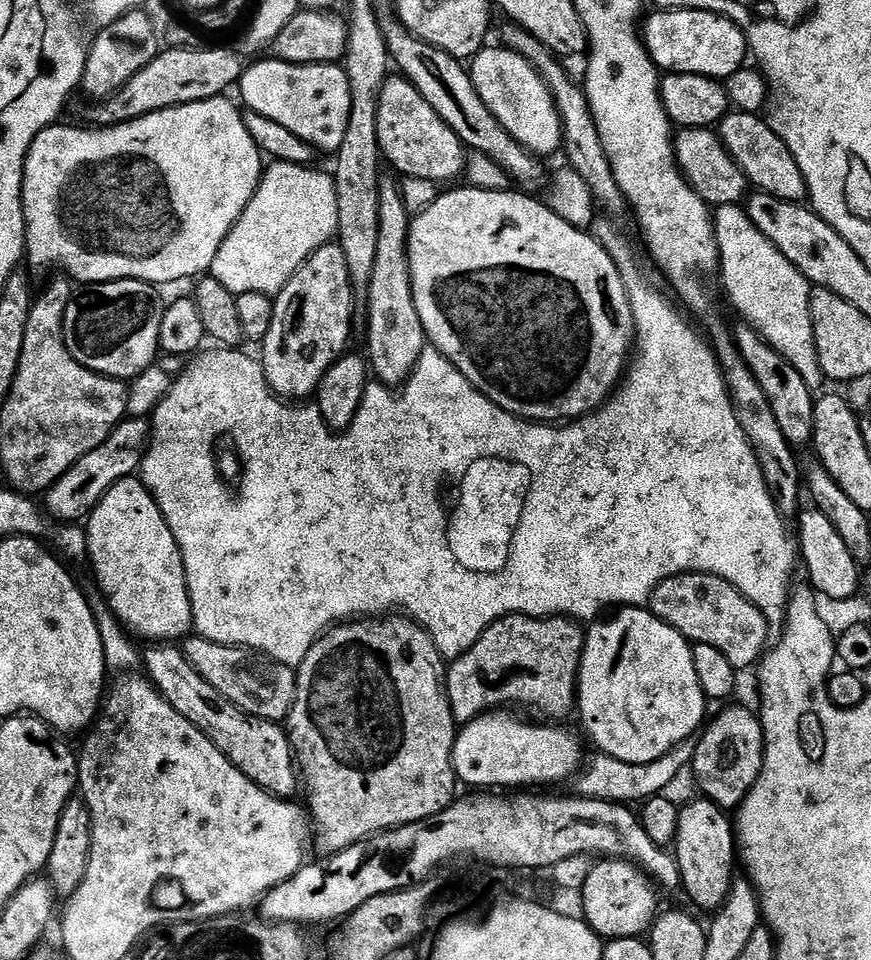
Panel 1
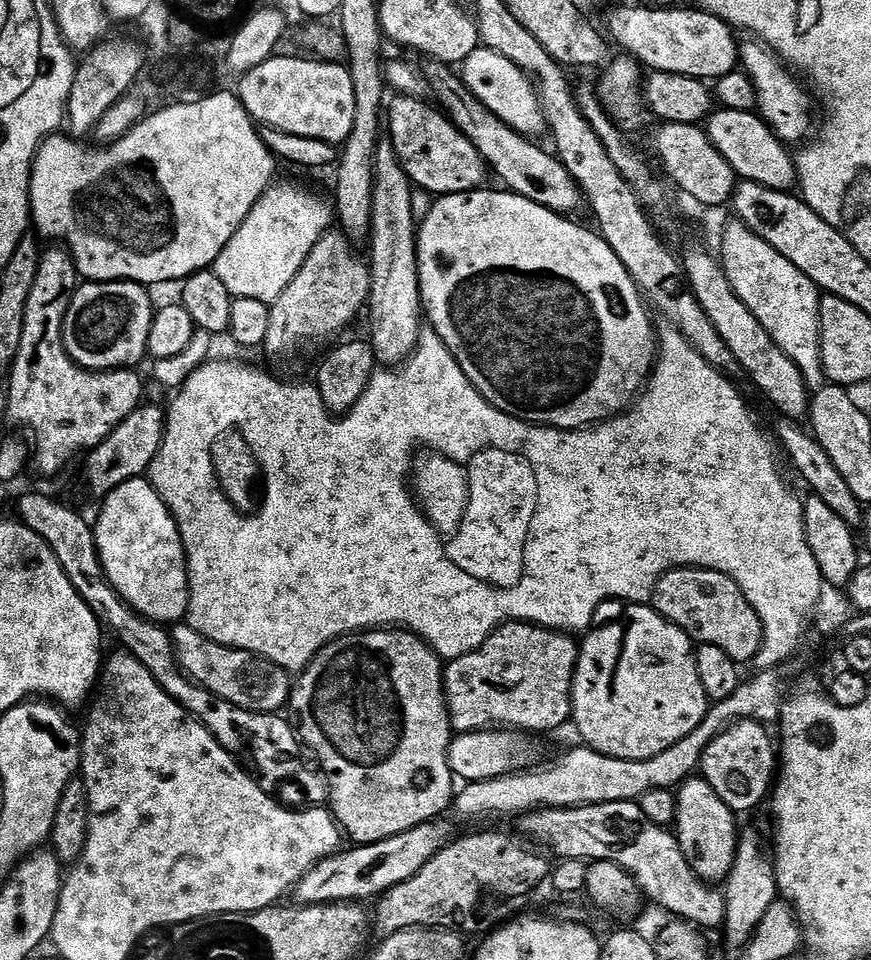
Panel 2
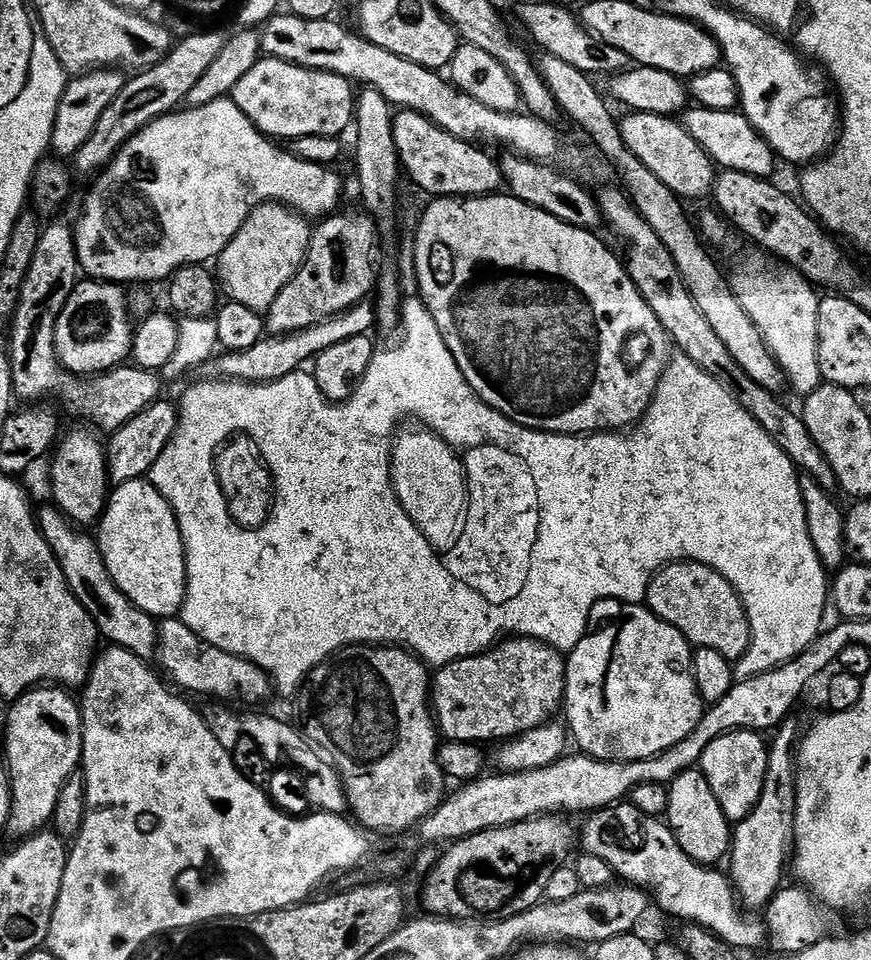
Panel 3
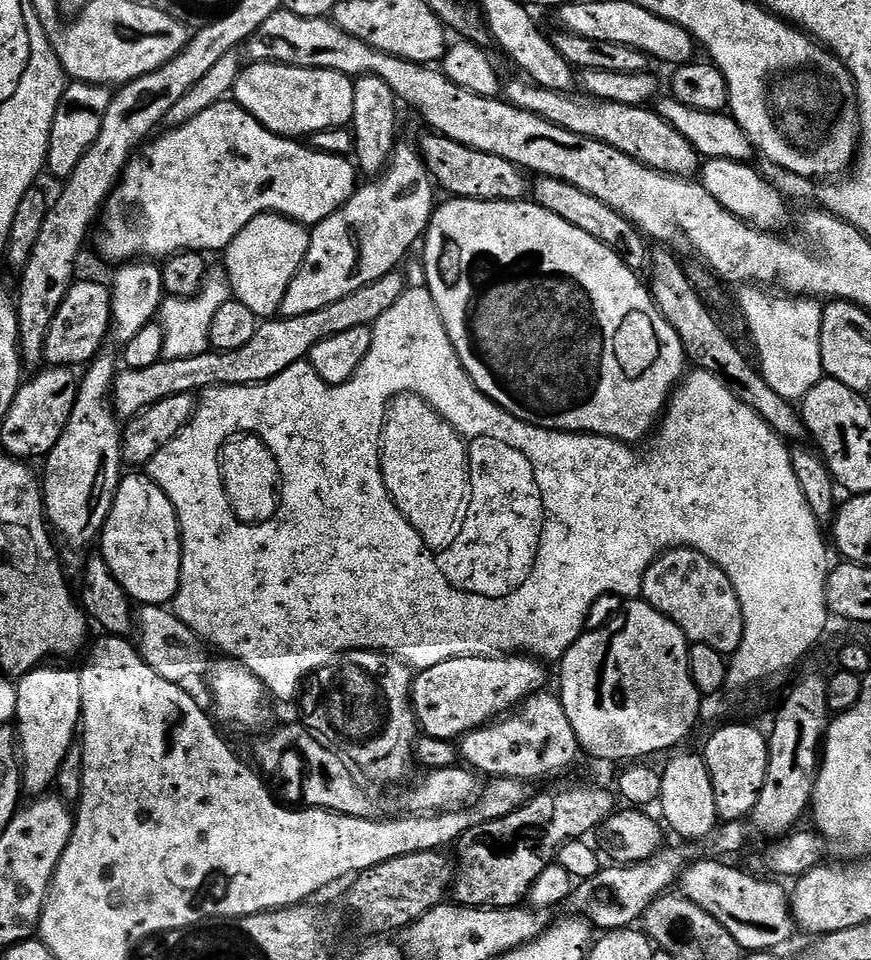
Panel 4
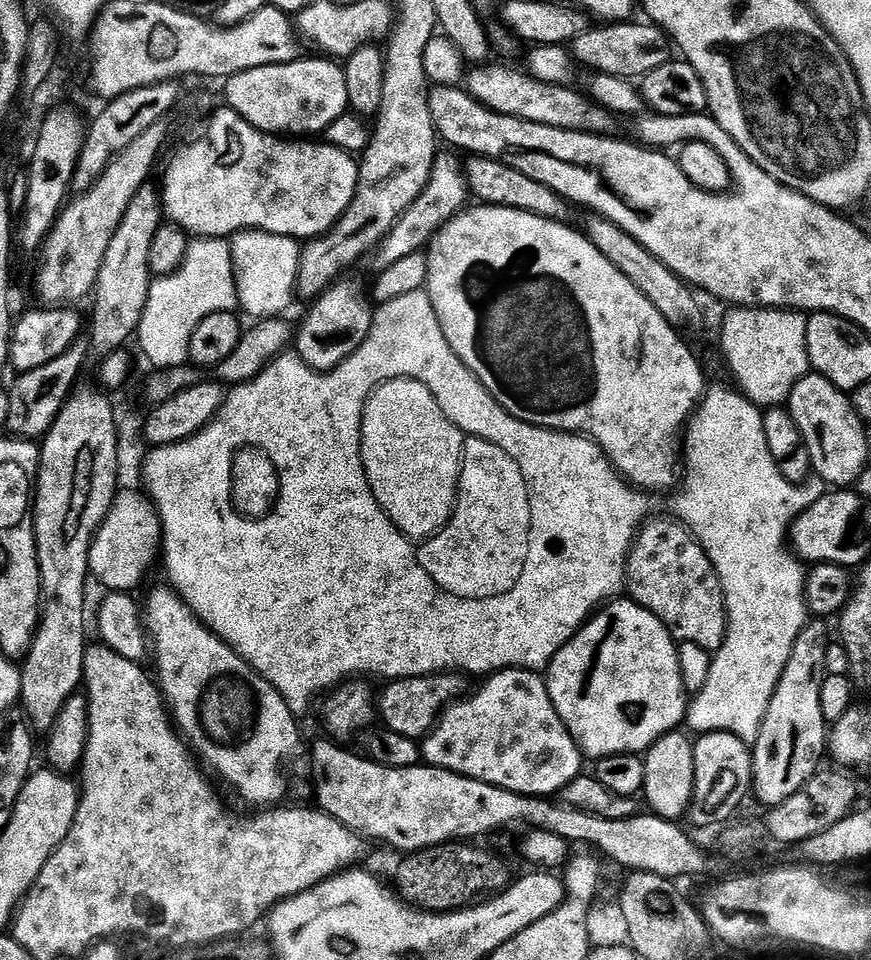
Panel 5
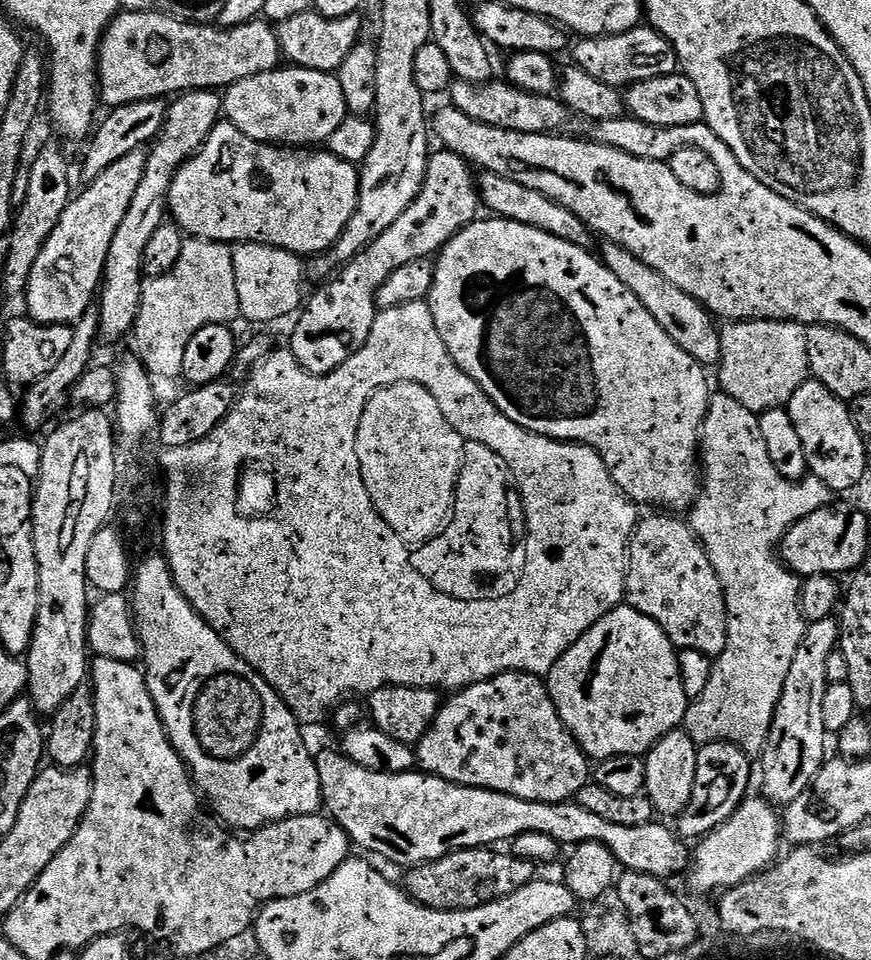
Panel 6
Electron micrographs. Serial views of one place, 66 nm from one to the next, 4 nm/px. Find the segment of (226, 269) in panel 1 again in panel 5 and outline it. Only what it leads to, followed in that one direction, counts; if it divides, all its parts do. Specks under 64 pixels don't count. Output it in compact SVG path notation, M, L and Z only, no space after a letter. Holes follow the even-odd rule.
M249 230L231 241L232 264L236 267L236 298L239 307L256 322L276 320L292 304L296 279L302 276L301 245L291 236L274 236L269 232Z

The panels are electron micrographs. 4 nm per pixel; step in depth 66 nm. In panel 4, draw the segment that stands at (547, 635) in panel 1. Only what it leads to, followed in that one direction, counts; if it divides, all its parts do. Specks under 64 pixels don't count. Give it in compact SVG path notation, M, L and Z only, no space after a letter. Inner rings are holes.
M509 654L506 656L487 656L486 658L456 658L450 662L444 662L433 668L420 670L415 673L412 682L412 711L416 714L416 722L419 731L423 733L429 740L446 740L449 742L455 741L457 738L462 738L467 732L472 732L475 728L483 728L485 724L491 724L503 717L505 714L511 713L514 706L519 706L524 703L530 696L535 696L537 692L545 687L544 684L548 680L548 676L544 673L545 665L539 659L533 658L528 654Z

